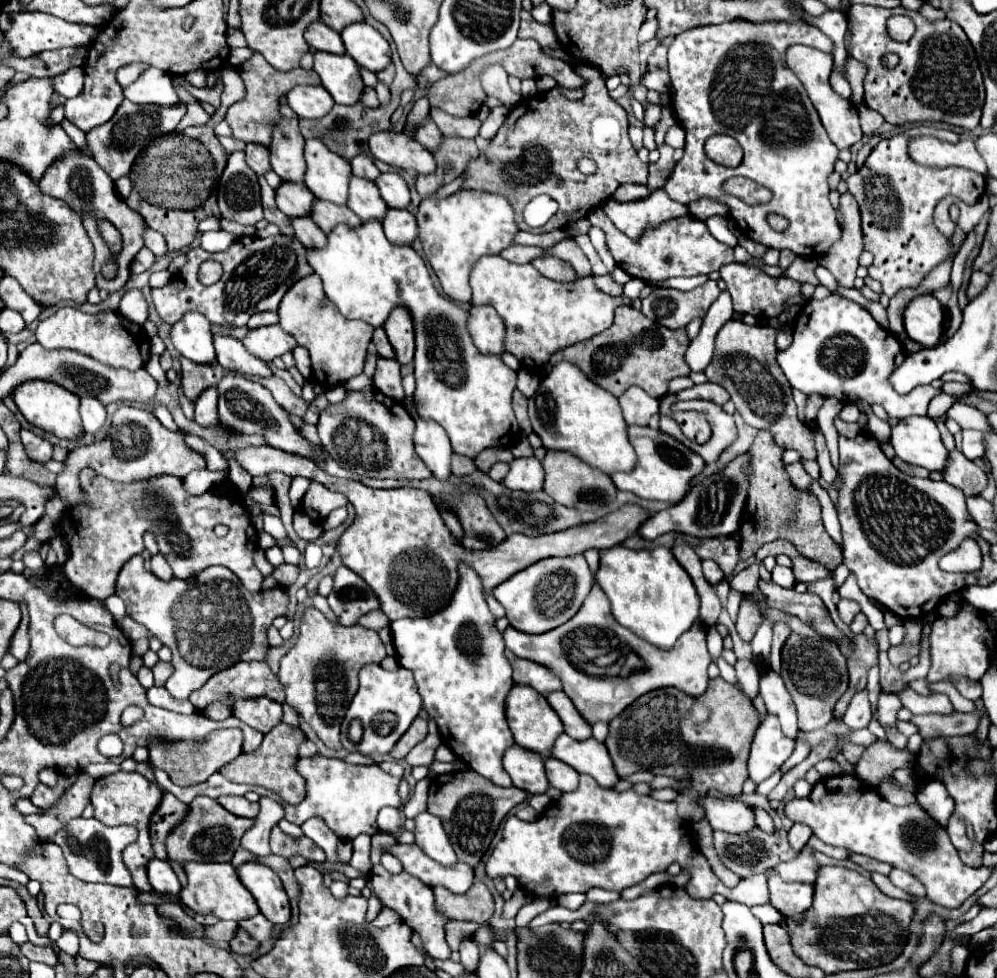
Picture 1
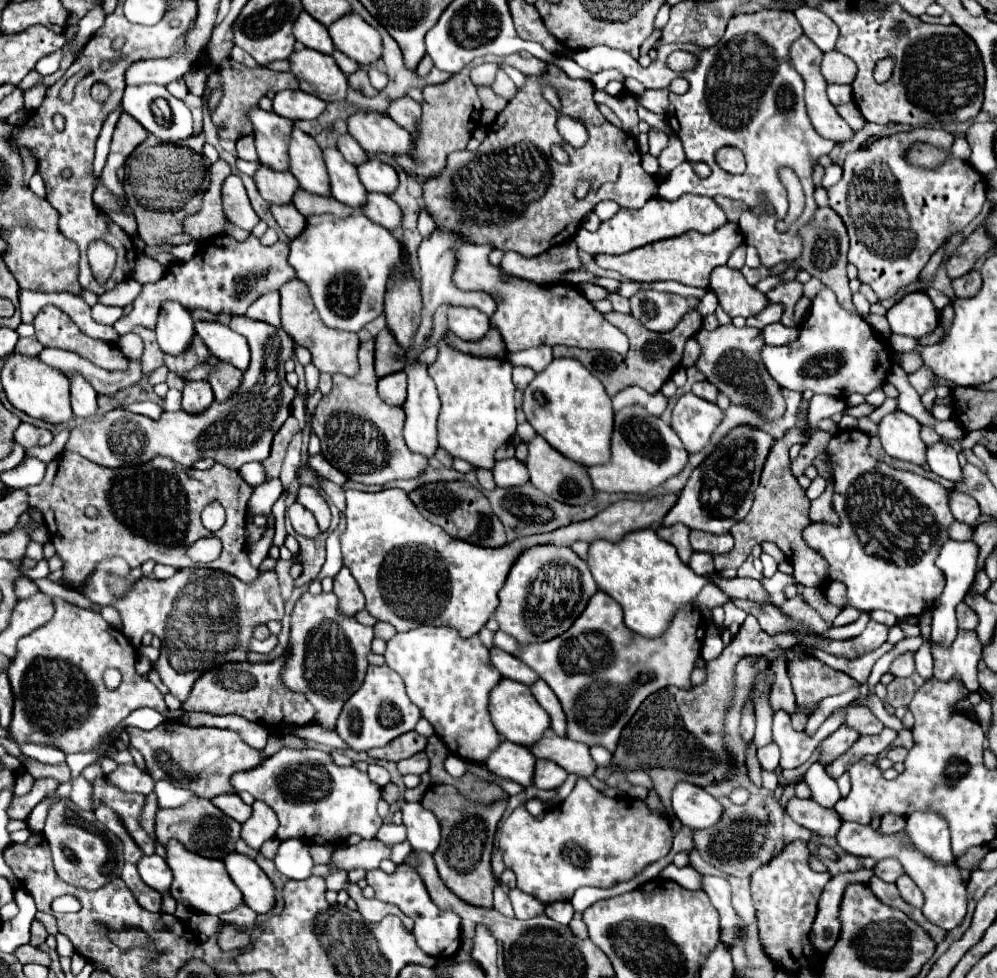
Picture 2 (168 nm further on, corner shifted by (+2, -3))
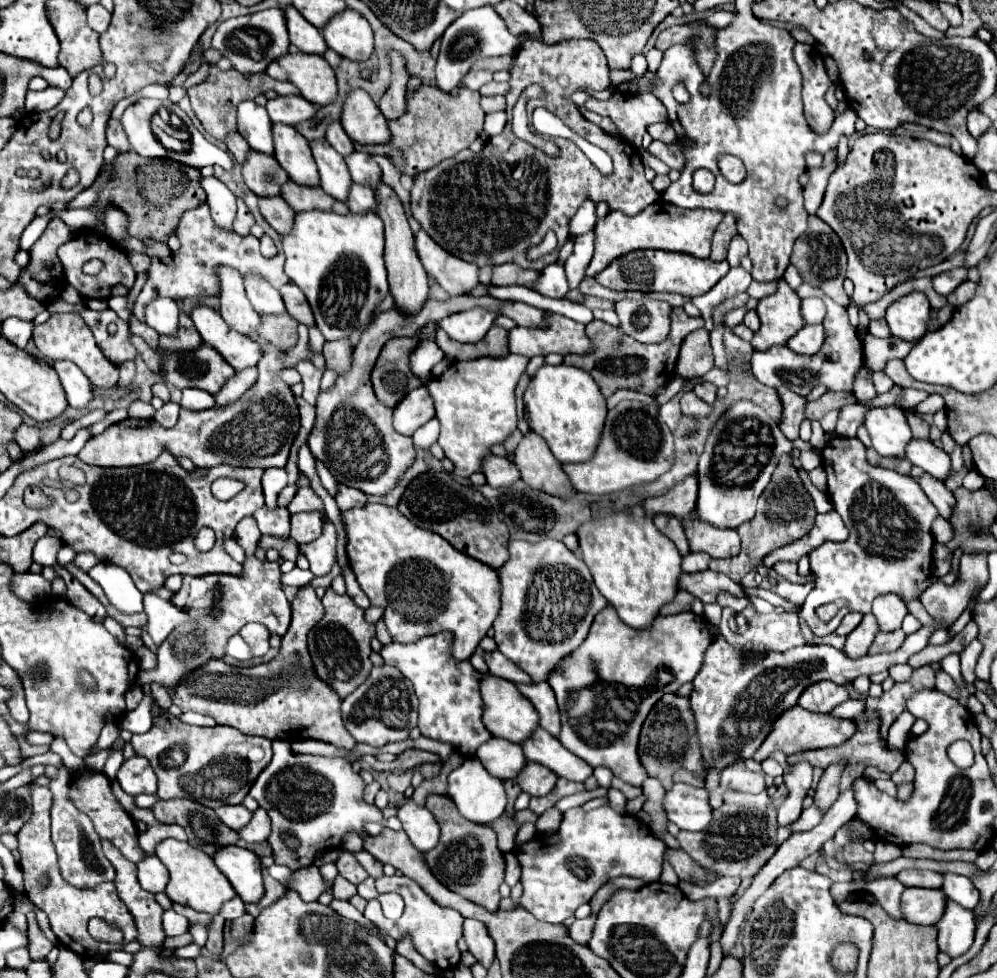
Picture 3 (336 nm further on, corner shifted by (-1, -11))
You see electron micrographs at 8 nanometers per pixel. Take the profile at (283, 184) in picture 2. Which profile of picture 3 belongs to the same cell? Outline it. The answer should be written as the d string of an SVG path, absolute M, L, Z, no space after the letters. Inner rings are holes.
M256 150L248 152L246 162L242 164L242 176L256 196L278 196L282 180L288 180L288 174L280 168L274 156Z

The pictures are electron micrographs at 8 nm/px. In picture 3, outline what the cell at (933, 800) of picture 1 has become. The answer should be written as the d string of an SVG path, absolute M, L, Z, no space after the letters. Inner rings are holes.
M944 874L946 884L942 886L942 890L946 892L946 896L950 900L954 900L956 904L960 904L966 910L974 910L980 896L978 890L974 888L972 880L966 876L956 876L956 874Z

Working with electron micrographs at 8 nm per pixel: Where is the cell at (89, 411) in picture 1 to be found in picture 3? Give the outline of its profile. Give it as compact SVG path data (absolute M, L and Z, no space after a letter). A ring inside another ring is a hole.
M66 360L54 362L54 370L60 376L68 404L74 408L84 408L92 400L92 384L86 374L74 362Z

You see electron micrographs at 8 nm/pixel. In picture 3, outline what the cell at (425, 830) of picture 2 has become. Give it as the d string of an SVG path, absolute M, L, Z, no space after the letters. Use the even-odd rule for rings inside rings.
M408 798L408 802L404 802L398 808L398 818L400 818L402 828L408 834L410 842L420 852L428 852L430 848L434 848L438 844L440 826L438 826L434 814L426 806L418 806L416 802L412 802Z

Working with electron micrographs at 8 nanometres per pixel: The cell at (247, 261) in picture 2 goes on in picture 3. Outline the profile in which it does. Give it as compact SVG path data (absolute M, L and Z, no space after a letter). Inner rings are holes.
M200 204L192 210L186 210L180 216L178 228L176 228L176 238L180 240L180 248L178 250L170 250L164 246L164 242L146 238L144 248L146 248L146 256L150 256L150 268L146 272L148 280L136 300L134 306L134 314L142 320L142 310L144 306L154 298L154 296L168 296L168 298L188 298L188 296L216 296L218 294L218 278L216 278L216 268L202 268L204 266L218 266L218 264L226 264L232 266L236 270L240 270L240 274L246 272L258 272L262 278L266 278L274 288L280 288L288 282L288 276L284 274L284 254L276 254L274 258L264 258L260 256L260 242L254 236L240 236L234 230L224 230L220 228L212 216L210 216L210 208L208 204Z

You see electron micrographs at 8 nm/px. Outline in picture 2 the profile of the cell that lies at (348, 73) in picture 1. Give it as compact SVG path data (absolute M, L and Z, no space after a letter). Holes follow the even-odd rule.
M301 50L293 52L291 70L299 76L301 90L313 94L325 102L341 102L347 96L347 76L341 72L333 56L315 52L315 50Z

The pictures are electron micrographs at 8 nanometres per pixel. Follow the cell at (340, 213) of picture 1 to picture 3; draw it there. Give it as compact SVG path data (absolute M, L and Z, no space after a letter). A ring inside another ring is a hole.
M288 180L286 184L282 184L282 194L280 194L296 212L302 210L328 210L328 212L336 212L336 214L348 214L350 210L346 208L344 202L334 200L332 196L328 196L320 186L302 186L296 184L292 180Z

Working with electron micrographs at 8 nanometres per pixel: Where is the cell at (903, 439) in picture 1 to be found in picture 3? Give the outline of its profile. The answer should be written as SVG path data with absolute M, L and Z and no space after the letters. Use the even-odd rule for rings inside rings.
M898 406L870 408L864 416L872 448L880 456L904 456L906 444L912 440L906 416Z

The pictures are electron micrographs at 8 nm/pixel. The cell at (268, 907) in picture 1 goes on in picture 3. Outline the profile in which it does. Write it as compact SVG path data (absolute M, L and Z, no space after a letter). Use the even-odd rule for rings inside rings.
M222 846L214 852L212 860L244 902L258 902L264 896L262 864L252 850Z

